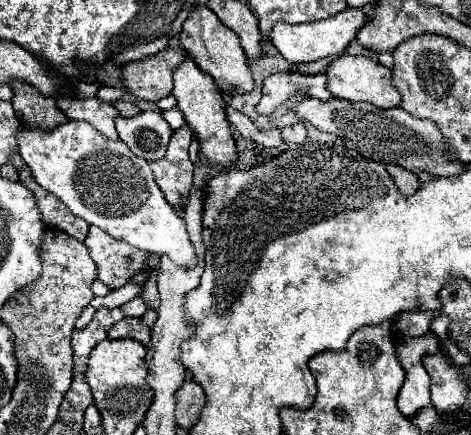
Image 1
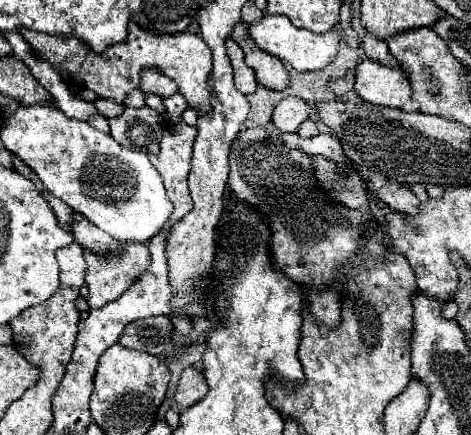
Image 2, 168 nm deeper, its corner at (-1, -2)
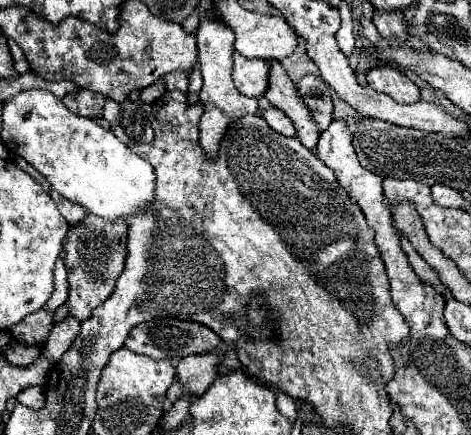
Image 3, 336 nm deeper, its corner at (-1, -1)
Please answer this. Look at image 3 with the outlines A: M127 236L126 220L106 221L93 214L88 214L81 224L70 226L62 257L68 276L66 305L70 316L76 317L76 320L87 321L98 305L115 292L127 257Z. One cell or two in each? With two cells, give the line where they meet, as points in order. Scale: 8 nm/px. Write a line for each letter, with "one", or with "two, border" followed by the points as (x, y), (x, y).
A: one

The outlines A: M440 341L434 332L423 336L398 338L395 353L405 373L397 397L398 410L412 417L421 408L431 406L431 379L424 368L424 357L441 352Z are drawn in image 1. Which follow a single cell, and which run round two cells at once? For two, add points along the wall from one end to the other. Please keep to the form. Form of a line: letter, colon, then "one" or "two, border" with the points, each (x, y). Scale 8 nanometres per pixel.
A: one

